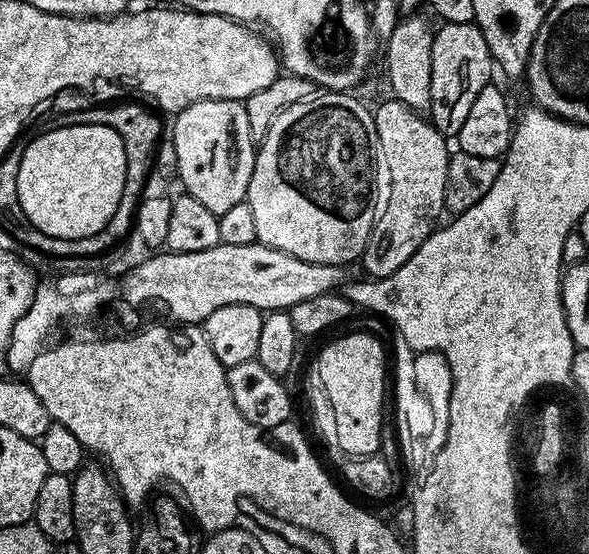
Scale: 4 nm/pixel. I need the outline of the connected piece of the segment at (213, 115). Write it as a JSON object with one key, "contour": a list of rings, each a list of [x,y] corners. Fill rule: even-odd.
{"contour":[[[227,99],[196,101],[180,110],[172,121],[171,140],[179,158],[177,177],[185,184],[184,192],[218,215],[246,200],[253,174],[255,138],[244,104]]]}

